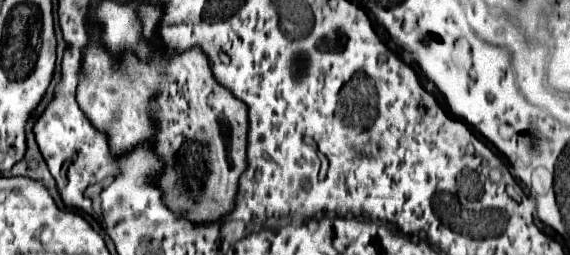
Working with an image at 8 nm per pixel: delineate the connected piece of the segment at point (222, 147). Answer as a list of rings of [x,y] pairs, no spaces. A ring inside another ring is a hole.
[[[90,40],[84,50],[84,68],[82,82],[78,86],[78,104],[90,118],[90,122],[98,130],[106,130],[110,136],[110,148],[114,154],[130,152],[136,144],[146,138],[154,138],[158,142],[158,150],[166,166],[166,176],[162,176],[160,184],[166,190],[168,206],[174,214],[184,214],[192,222],[214,222],[220,220],[234,206],[234,196],[238,190],[238,178],[246,168],[246,134],[248,134],[248,108],[244,102],[232,96],[226,88],[222,88],[208,66],[208,58],[200,48],[192,48],[184,54],[164,56],[162,50],[156,50],[152,62],[136,60],[136,56],[126,54],[124,66],[116,70],[116,60],[98,40]],[[152,112],[158,120],[154,126],[150,122]]]

